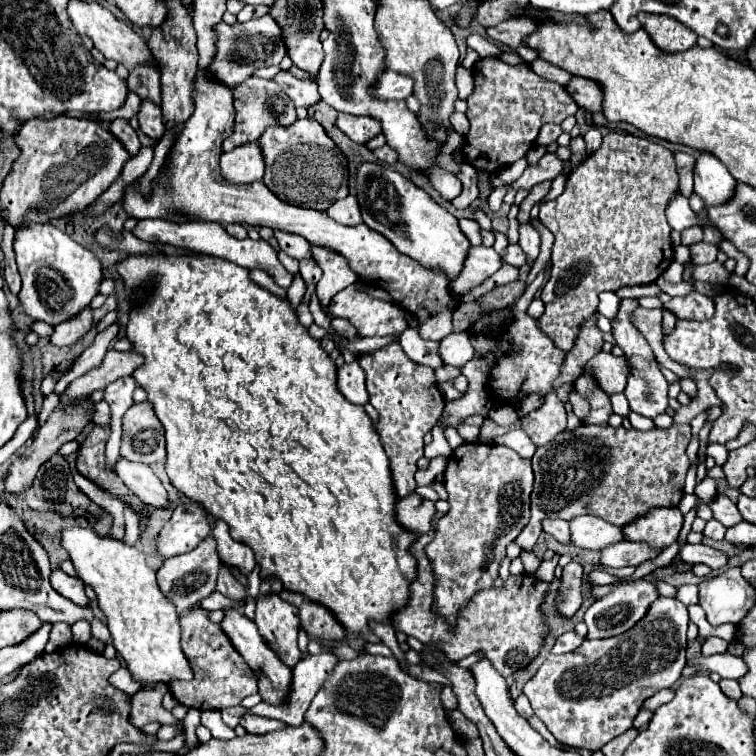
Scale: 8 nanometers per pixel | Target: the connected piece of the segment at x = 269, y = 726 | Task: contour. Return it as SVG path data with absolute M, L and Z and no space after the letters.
M245 712L239 720L239 724L247 730L247 734L267 734L267 732L273 732L273 730L281 730L281 728L287 728L283 722L279 720L269 720L269 718L261 718L261 716L255 716L255 714L249 714Z

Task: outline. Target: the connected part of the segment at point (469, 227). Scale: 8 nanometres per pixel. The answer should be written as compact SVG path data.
M459 220L459 226L461 226L461 230L465 232L465 236L469 238L469 242L473 246L481 244L481 228L475 220Z

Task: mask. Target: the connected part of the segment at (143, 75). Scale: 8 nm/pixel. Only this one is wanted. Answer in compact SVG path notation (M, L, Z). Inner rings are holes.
M137 66L131 70L127 78L129 90L135 92L141 100L149 100L153 104L161 104L161 82L159 82L159 70L151 66Z

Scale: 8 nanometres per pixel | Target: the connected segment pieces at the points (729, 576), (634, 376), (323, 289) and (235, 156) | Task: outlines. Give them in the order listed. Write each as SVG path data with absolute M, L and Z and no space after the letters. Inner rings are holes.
M727 568L719 576L713 576L699 584L699 604L707 612L707 620L711 626L739 623L739 620L751 610L753 602L755 602L755 588L741 576L739 568Z
M621 300L621 308L617 314L617 320L613 320L613 336L617 340L617 346L623 348L629 366L631 366L631 374L627 378L627 386L623 390L625 398L629 400L629 408L637 414L643 414L647 418L655 418L657 414L663 414L667 404L667 380L661 374L661 370L657 368L657 360L655 354L651 350L651 346L647 344L647 340L643 338L643 334L629 322L631 312L637 308L637 300Z
M311 246L311 256L323 270L323 278L317 284L317 298L321 306L327 308L339 290L357 282L357 274L349 268L349 262L345 262L341 254L325 246Z
M247 142L231 152L221 154L221 172L233 184L249 184L263 178L265 162L257 142Z

